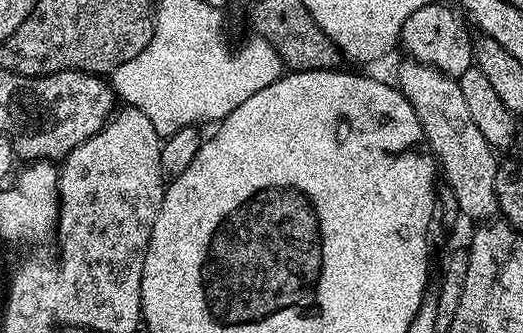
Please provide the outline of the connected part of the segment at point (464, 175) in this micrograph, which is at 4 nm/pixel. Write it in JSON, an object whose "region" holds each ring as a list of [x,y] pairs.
{"region":[[[413,59],[403,60],[403,65],[398,69],[398,81],[396,88],[403,93],[412,103],[416,111],[416,119],[420,119],[420,127],[426,136],[426,144],[434,155],[435,162],[440,166],[440,171],[445,175],[444,181],[452,187],[452,192],[456,195],[459,204],[459,211],[463,218],[471,217],[474,223],[485,223],[498,213],[498,196],[496,195],[496,171],[500,164],[496,156],[494,146],[480,135],[480,127],[476,127],[472,115],[468,112],[468,107],[461,93],[457,80],[447,73],[441,73],[436,67],[425,65]]]}

